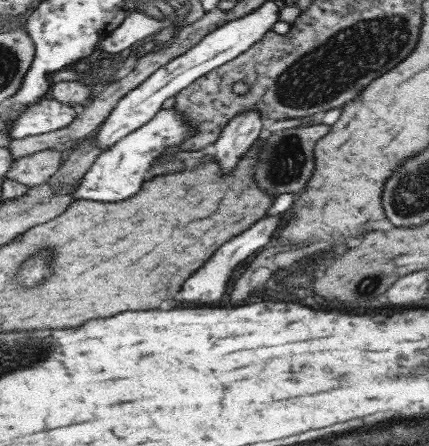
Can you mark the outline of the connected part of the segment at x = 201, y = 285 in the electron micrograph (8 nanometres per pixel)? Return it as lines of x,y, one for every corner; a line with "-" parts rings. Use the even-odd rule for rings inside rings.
279,214
277,216
262,216
251,224
249,228
246,228
243,234
233,236
231,240
223,244
223,248
219,248
219,252
215,252
215,256
211,256
203,263
203,268
199,268
199,272
195,272
195,276
191,276
191,280
187,280
187,284
182,284
183,288
177,292
176,298
187,302
187,304
193,304
193,306
203,306
203,304
217,302
223,296
223,292
225,292
227,280
233,274
235,264
245,260
257,248
265,246
269,242
269,238
275,234
275,230
279,228
281,220
283,220
283,216
279,216

